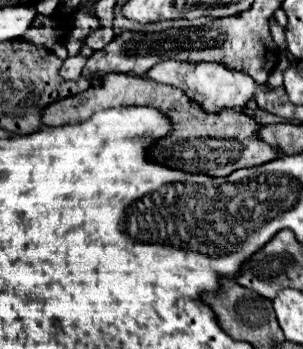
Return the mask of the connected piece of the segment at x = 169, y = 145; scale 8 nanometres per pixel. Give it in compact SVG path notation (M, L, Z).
M106 74L100 86L92 86L78 96L50 104L42 112L42 124L44 126L76 124L88 120L94 112L104 110L108 106L152 106L162 110L166 118L172 122L172 130L148 148L148 160L174 170L222 178L240 168L266 164L280 154L276 152L276 148L268 148L268 144L256 140L260 124L256 124L252 116L240 110L222 110L218 114L204 114L202 108L198 108L198 104L192 104L192 100L188 100L188 96L180 92L180 88L158 84L146 76Z

